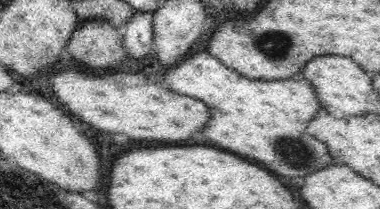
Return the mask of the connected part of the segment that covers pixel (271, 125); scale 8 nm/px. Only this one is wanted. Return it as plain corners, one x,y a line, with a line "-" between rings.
206,50
190,53
184,61
162,69
160,77
162,77
162,81
168,83
170,91
174,91
178,95
200,99
208,105
210,123
206,125
206,129
202,133
216,147
236,153
240,157
248,157
248,159
260,163
262,167
276,171
278,175
286,175
286,177
302,177
302,175
308,175
308,173
322,169
324,166
334,164
326,143
322,143
306,133
308,123
323,107
319,105
316,90
304,78
292,77
274,81
251,80
226,67
218,59
210,56

